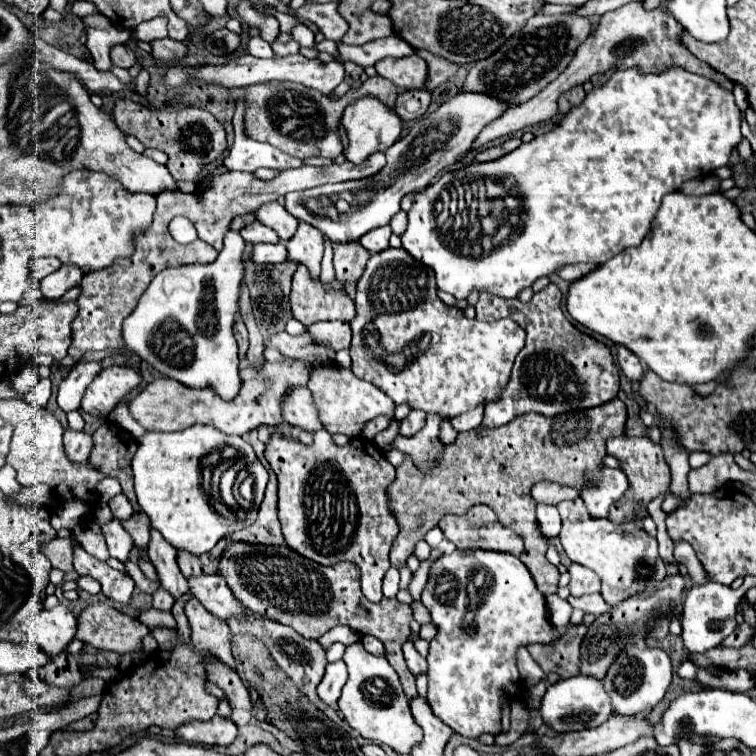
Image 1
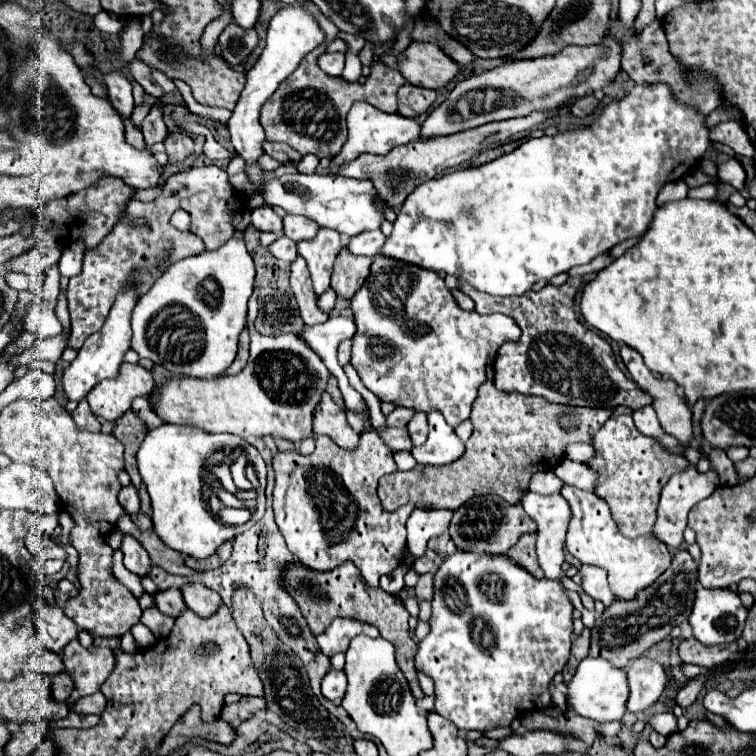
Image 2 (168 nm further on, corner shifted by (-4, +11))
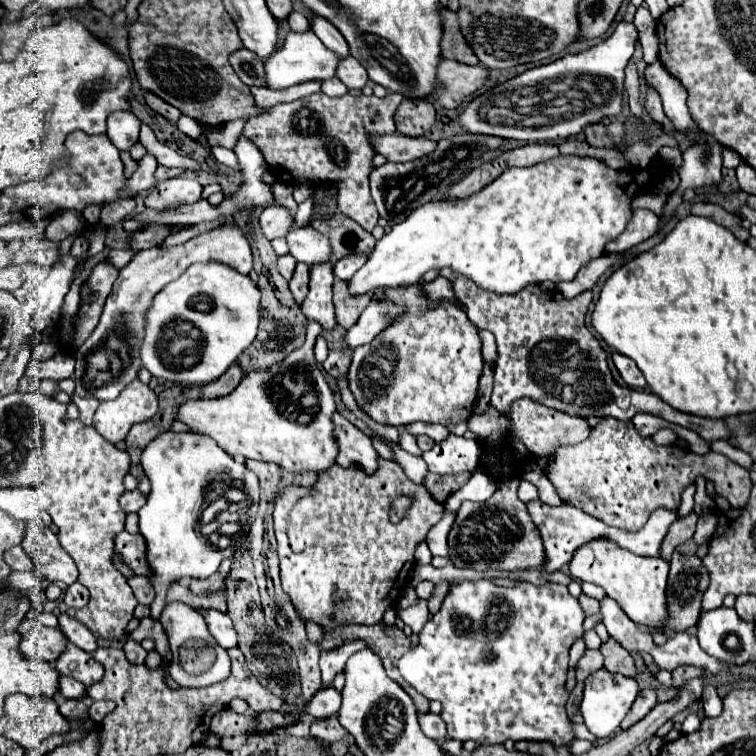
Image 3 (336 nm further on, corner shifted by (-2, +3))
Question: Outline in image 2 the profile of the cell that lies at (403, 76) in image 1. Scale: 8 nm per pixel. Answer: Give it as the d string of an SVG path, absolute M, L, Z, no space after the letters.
M410 42L410 46L398 54L398 70L414 86L440 90L458 74L460 66L436 44Z

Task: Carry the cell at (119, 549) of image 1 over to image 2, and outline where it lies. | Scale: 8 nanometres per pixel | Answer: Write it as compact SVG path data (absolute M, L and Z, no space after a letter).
M124 534L120 550L122 550L122 554L124 554L124 566L126 566L130 572L134 572L134 574L138 574L138 576L148 574L148 570L150 570L150 566L152 566L150 556L148 556L148 552L144 552L144 546L142 546L134 536Z

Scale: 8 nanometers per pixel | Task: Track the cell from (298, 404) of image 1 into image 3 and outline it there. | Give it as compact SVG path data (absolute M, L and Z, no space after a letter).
M338 412L334 414L336 424L336 442L340 446L338 466L350 468L358 464L366 474L374 474L378 470L378 452L372 446L372 440L360 432L354 424L342 418Z

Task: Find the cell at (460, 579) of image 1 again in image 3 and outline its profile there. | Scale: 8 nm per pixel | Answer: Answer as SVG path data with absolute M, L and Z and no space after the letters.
M466 580L450 588L442 608L418 634L418 644L398 660L398 670L422 696L442 704L448 738L460 742L474 740L478 744L528 740L566 746L576 738L566 714L568 650L582 638L584 618L586 614L578 600L562 584L548 582L538 588L528 582L518 582L512 588L502 588L490 580Z

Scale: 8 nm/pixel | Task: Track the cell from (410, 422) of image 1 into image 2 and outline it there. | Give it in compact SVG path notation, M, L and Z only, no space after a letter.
M414 412L412 420L408 422L408 430L410 430L410 438L414 446L420 446L426 442L428 436L428 422L426 422L426 412Z

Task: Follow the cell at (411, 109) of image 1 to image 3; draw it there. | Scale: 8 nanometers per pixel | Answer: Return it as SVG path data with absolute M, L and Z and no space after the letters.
M402 100L394 114L396 130L404 136L424 136L434 124L434 106L428 100Z

